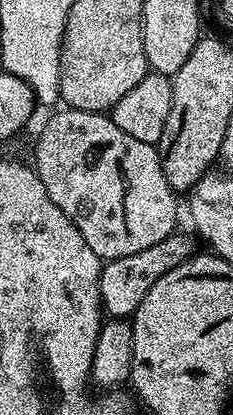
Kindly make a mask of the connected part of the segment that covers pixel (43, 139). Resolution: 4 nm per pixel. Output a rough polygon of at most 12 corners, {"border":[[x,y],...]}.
{"border":[[56,113],[32,167],[92,254],[175,235],[157,147]]}

